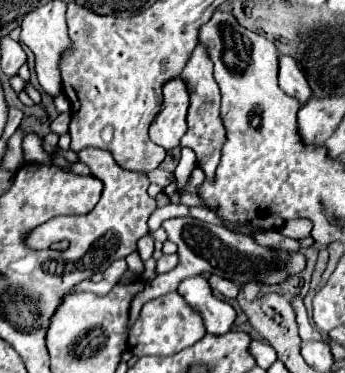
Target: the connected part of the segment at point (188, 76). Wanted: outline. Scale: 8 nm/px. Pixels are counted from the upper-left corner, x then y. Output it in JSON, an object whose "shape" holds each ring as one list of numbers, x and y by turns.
{"shape":[[201,42,191,52,191,56,189,56,189,60,181,72,181,80,185,80,185,86,189,92,189,112,187,112,189,130,183,136,181,146,191,148,197,154,197,166,205,172,207,180,213,180,215,168,217,168,219,156,221,156,221,146,225,142,225,128,223,128,223,122,219,118,221,92,219,92,219,86,213,78,213,62,207,54,207,48]]}

